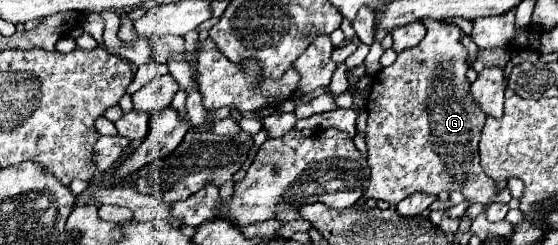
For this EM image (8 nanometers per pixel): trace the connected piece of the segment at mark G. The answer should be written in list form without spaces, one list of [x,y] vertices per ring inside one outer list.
[[[423,20],[423,24],[427,28],[427,36],[415,48],[403,50],[397,60],[383,68],[373,80],[367,100],[367,162],[371,178],[363,198],[385,200],[391,206],[397,206],[415,192],[427,192],[433,196],[441,192],[461,192],[467,202],[489,208],[497,196],[497,186],[479,166],[477,146],[481,128],[485,126],[485,114],[469,94],[469,82],[465,78],[469,64],[465,60],[467,50],[459,42],[461,30],[459,26],[445,24],[441,20]]]

